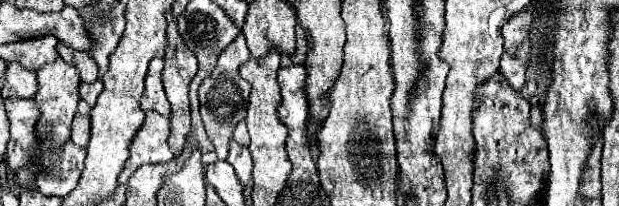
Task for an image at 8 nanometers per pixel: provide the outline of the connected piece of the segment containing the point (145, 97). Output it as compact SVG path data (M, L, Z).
M153 59L149 65L149 71L147 71L147 79L145 79L145 91L141 95L141 109L169 115L171 107L169 107L169 101L163 91L161 71L163 71L163 59Z

